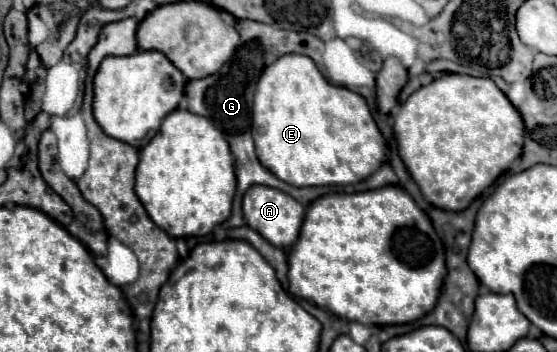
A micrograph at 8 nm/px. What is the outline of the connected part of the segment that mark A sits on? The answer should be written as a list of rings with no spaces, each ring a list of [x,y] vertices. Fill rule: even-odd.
[[[252,185],[246,193],[244,193],[244,201],[242,201],[242,211],[244,211],[244,219],[246,223],[258,231],[266,241],[270,241],[276,247],[290,247],[294,245],[294,241],[298,239],[300,233],[300,225],[302,225],[302,217],[304,217],[304,207],[292,199],[290,195],[274,189],[274,187],[266,187],[266,185]]]

